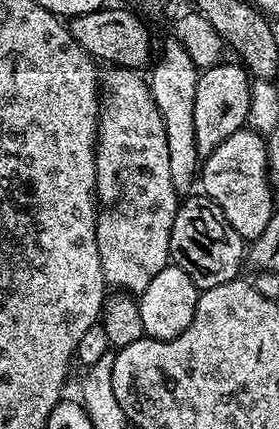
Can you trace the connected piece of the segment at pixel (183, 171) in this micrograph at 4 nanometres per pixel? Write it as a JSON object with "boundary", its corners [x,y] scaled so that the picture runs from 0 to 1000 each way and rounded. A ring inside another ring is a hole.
{"boundary":[[[602,89],[573,112],[566,105],[538,168],[548,238],[563,238],[563,256],[577,256],[577,284],[591,284],[591,324],[606,331],[606,406],[620,413],[627,441],[656,443],[695,420],[703,427],[706,399],[720,387],[720,368],[706,359],[706,326],[692,315],[692,226],[706,219],[717,161],[699,156],[642,93]]]}

